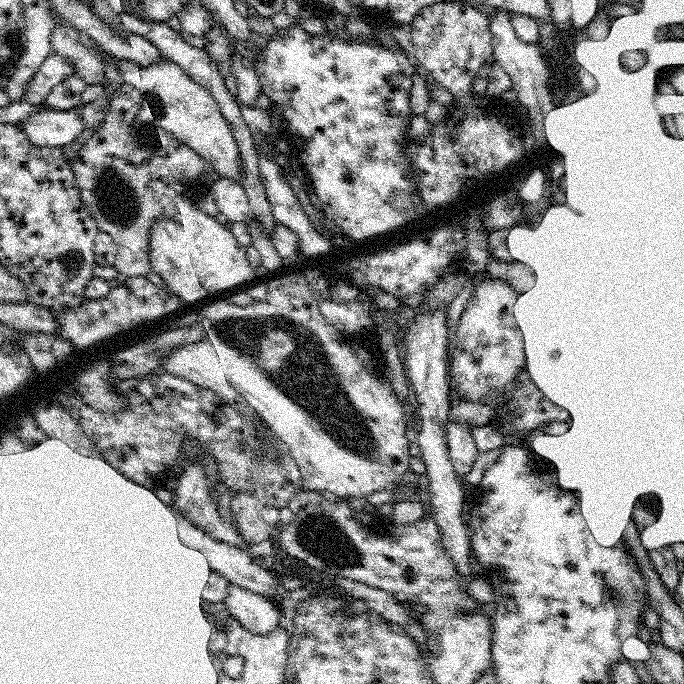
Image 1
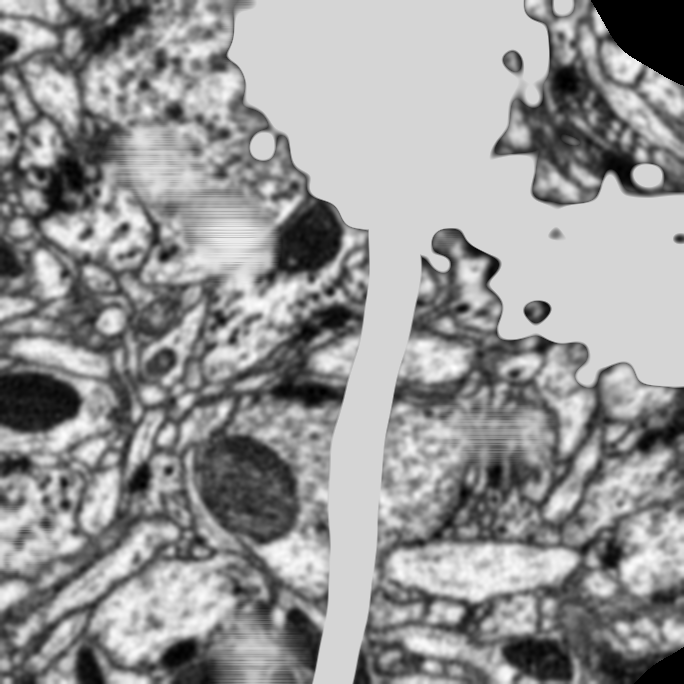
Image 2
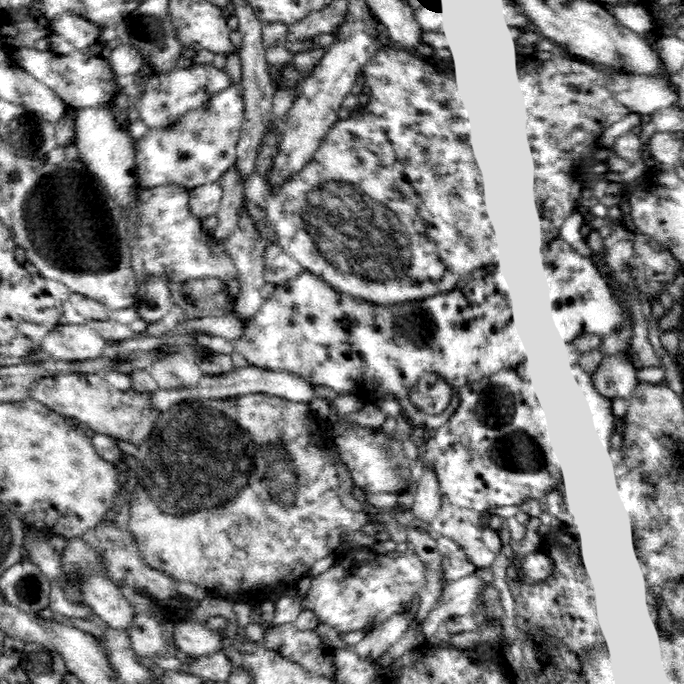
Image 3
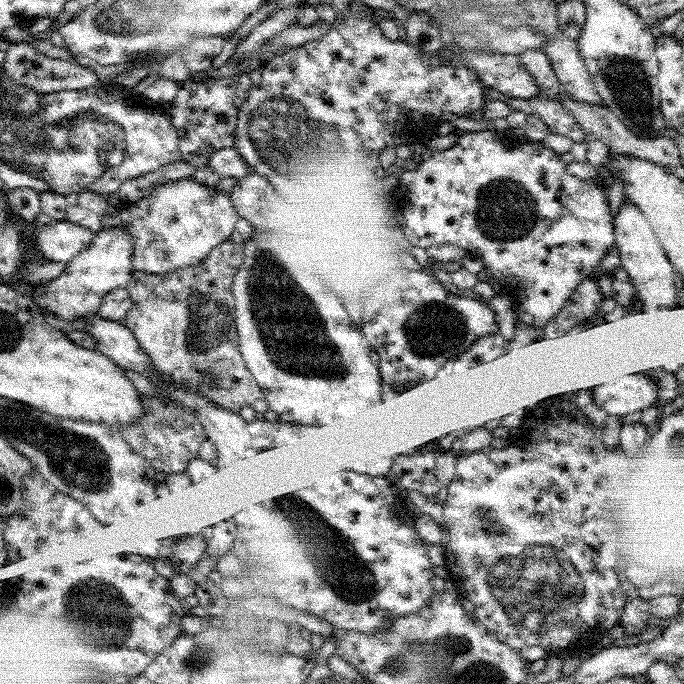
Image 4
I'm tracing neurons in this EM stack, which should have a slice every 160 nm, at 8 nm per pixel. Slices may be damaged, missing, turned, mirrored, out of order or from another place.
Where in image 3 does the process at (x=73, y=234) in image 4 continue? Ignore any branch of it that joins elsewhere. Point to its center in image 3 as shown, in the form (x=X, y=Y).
(x=74, y=342)

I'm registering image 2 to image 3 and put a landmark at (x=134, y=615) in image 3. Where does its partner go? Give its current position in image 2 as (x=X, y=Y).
(x=390, y=628)

